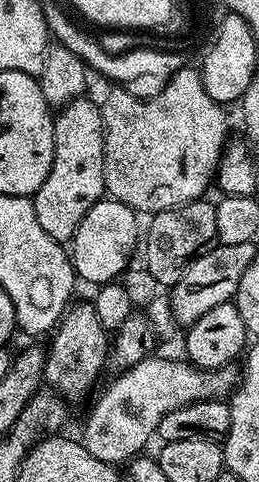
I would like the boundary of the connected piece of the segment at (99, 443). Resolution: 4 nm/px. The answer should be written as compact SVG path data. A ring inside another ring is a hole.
M148 356L146 361L138 361L120 372L123 374L99 398L94 398L95 406L81 434L89 455L110 465L122 466L144 452L143 444L158 434L159 421L169 411L191 402L224 398L232 392L237 381L236 372L234 374L229 367L203 370L183 359L173 362L155 356Z

